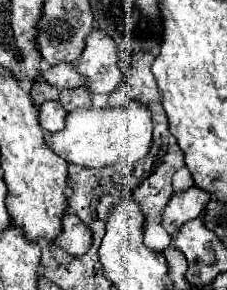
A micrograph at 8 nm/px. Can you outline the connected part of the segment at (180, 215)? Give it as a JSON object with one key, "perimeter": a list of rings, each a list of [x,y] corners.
{"perimeter":[[[197,185],[181,191],[181,193],[173,193],[173,197],[169,199],[163,217],[161,217],[161,227],[171,233],[175,231],[175,227],[181,227],[185,221],[191,221],[195,217],[199,217],[203,213],[203,207],[209,203],[211,193],[199,189]]]}

